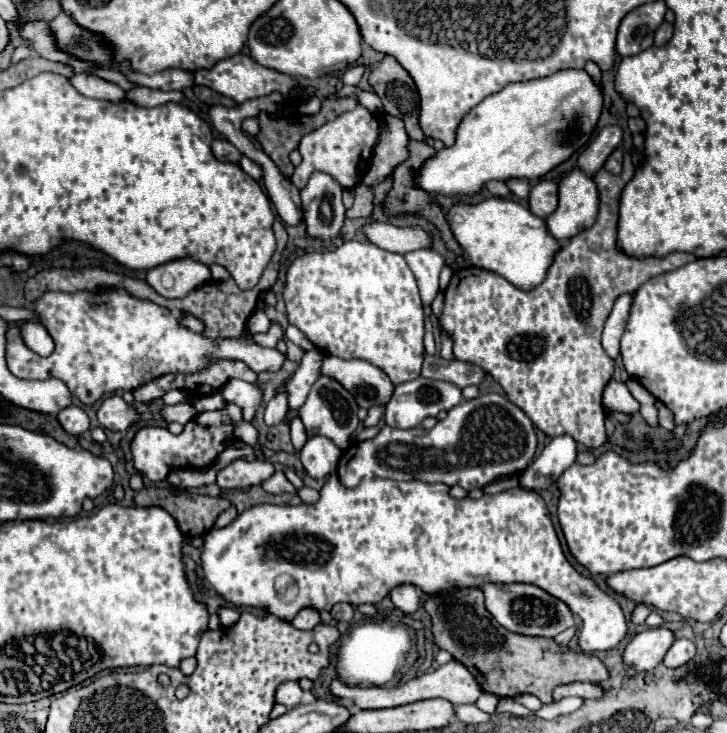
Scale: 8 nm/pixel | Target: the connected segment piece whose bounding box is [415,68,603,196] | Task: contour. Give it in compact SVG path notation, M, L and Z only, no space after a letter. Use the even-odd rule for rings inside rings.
M559 70L547 78L507 84L463 118L455 146L427 160L415 182L431 194L471 196L487 180L541 178L589 142L601 106L603 90L585 70Z

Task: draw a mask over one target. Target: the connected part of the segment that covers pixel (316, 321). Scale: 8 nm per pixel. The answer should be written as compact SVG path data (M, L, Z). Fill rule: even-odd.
M345 242L331 252L311 252L299 256L287 270L283 292L289 324L297 326L317 348L337 358L367 360L383 370L391 382L403 384L419 378L425 358L425 314L417 288L417 280L401 254L381 250L373 244Z

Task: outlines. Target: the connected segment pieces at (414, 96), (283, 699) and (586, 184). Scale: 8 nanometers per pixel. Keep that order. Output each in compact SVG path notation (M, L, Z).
M385 56L383 62L371 70L369 84L381 98L385 112L405 122L407 136L423 142L425 136L419 128L419 94L407 70L393 56Z
M283 682L275 692L275 702L285 704L287 708L295 708L301 702L301 694L303 690L297 682Z
M575 168L559 182L559 206L545 218L547 230L557 242L565 242L595 222L597 208L599 196L593 178Z

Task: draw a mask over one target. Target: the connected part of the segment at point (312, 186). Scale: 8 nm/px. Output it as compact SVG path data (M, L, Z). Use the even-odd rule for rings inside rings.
M315 172L301 192L303 212L305 212L305 234L319 240L335 238L345 220L345 206L341 202L339 184L331 180L331 176L323 172Z

